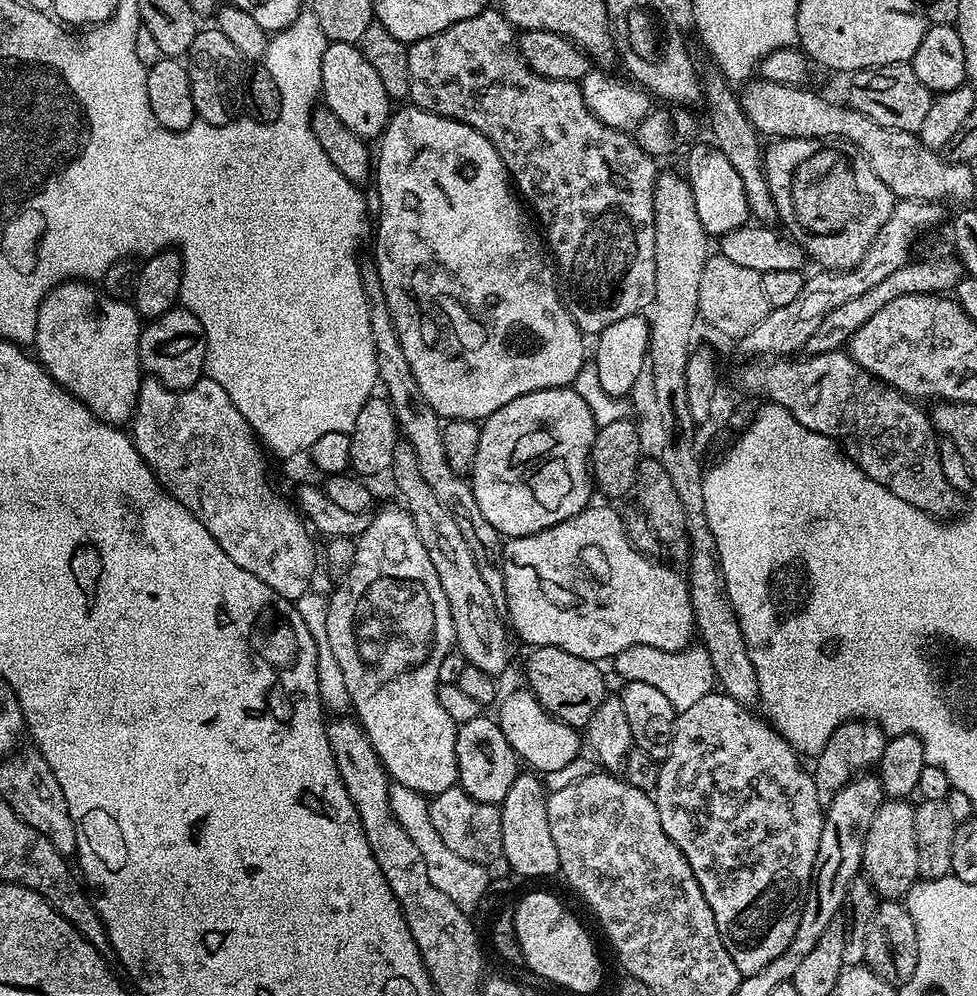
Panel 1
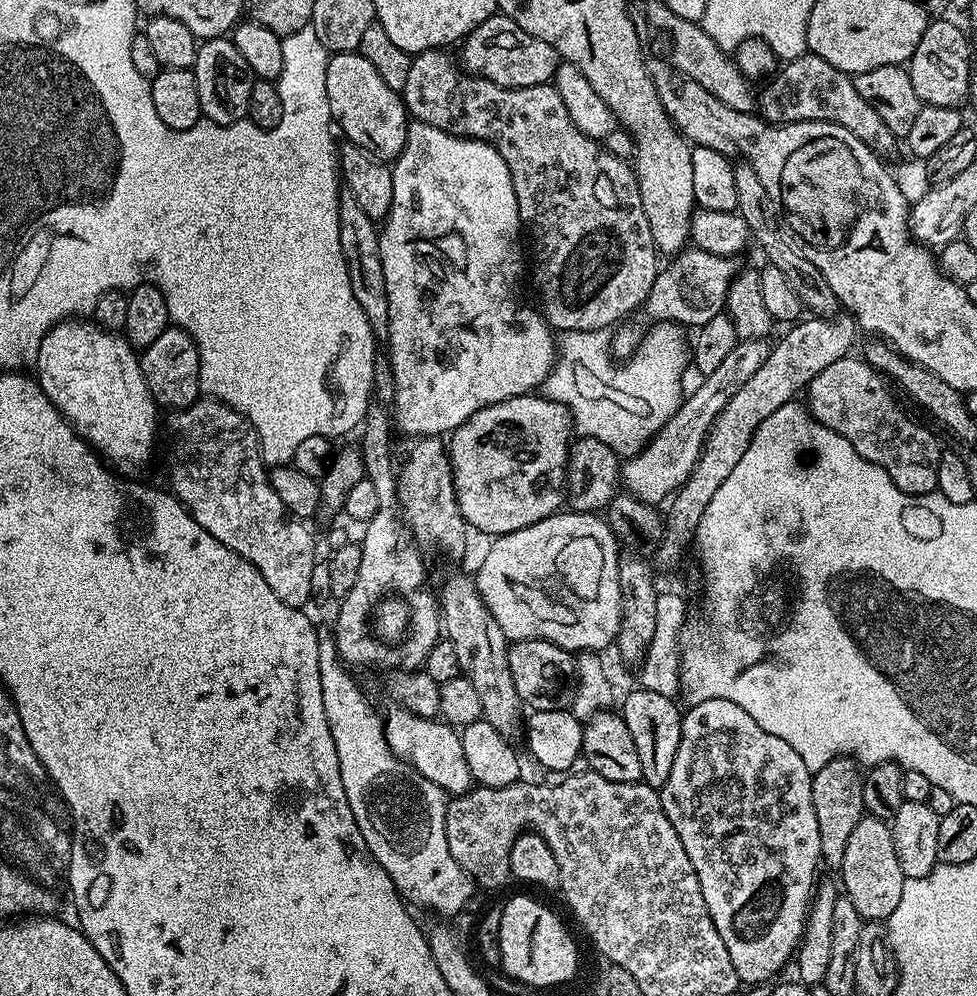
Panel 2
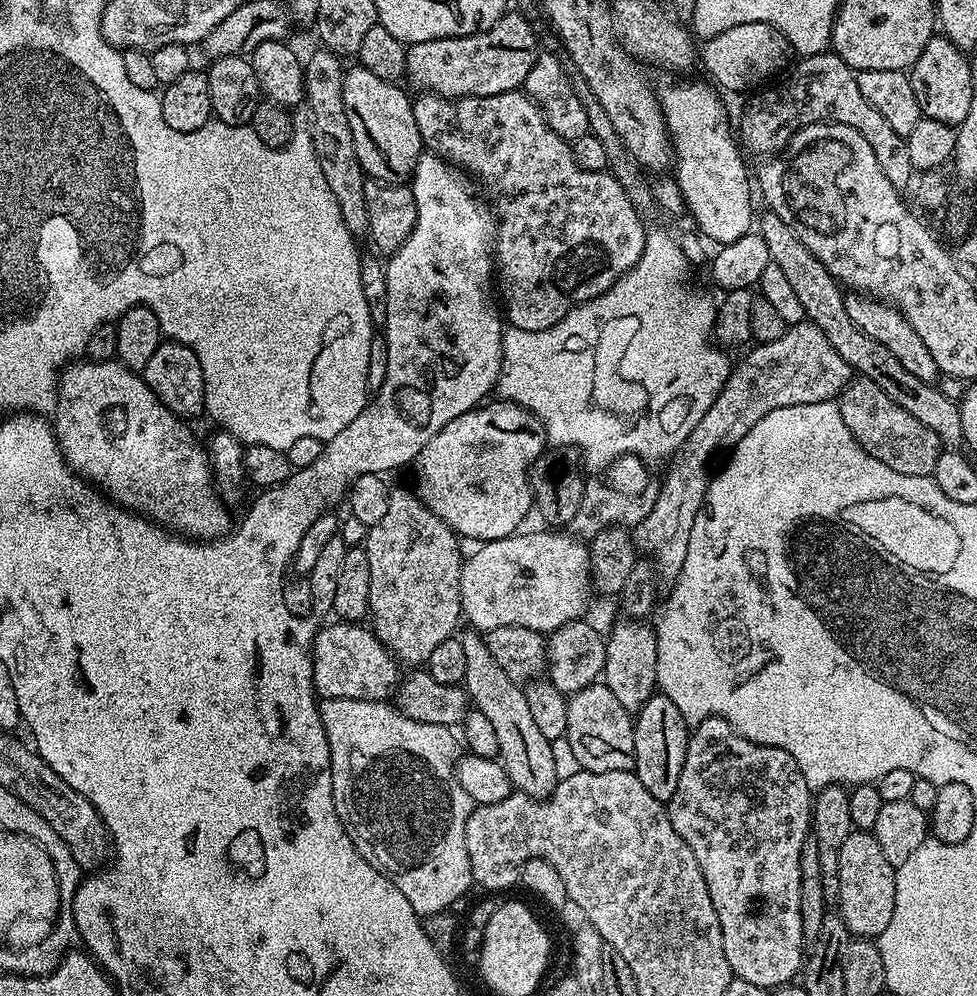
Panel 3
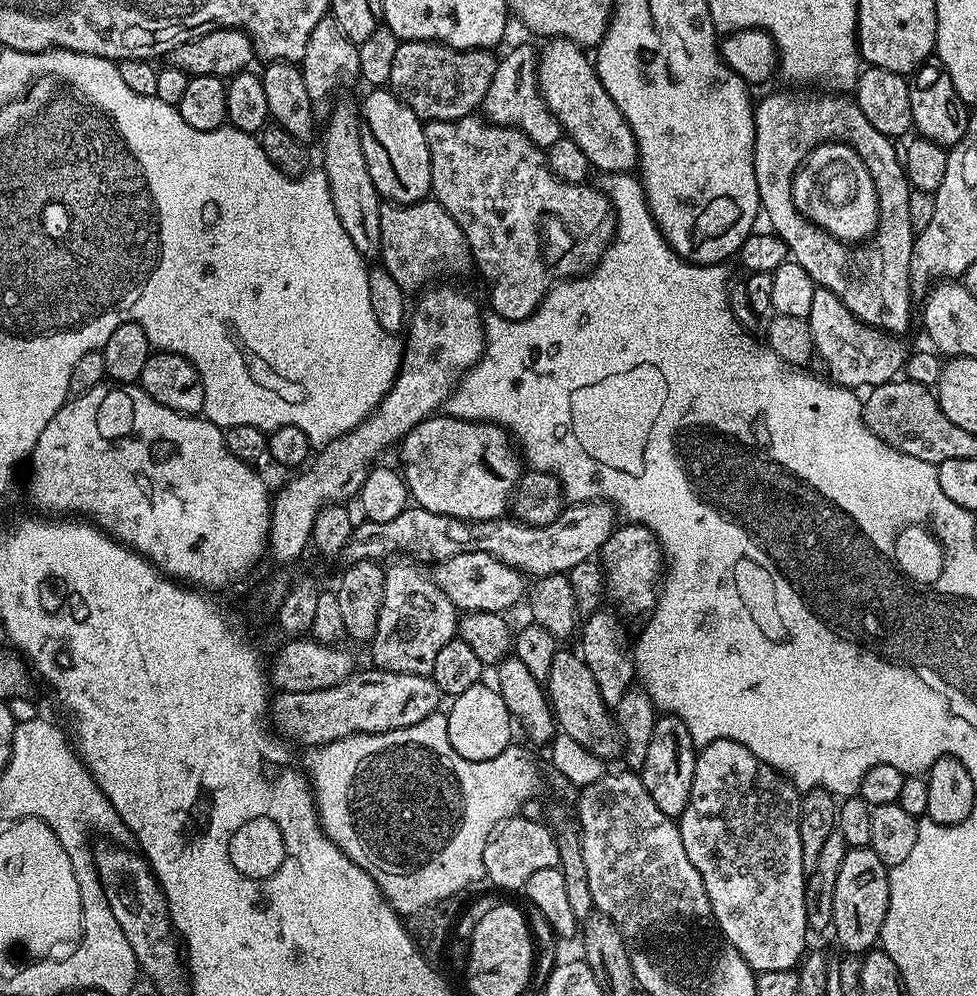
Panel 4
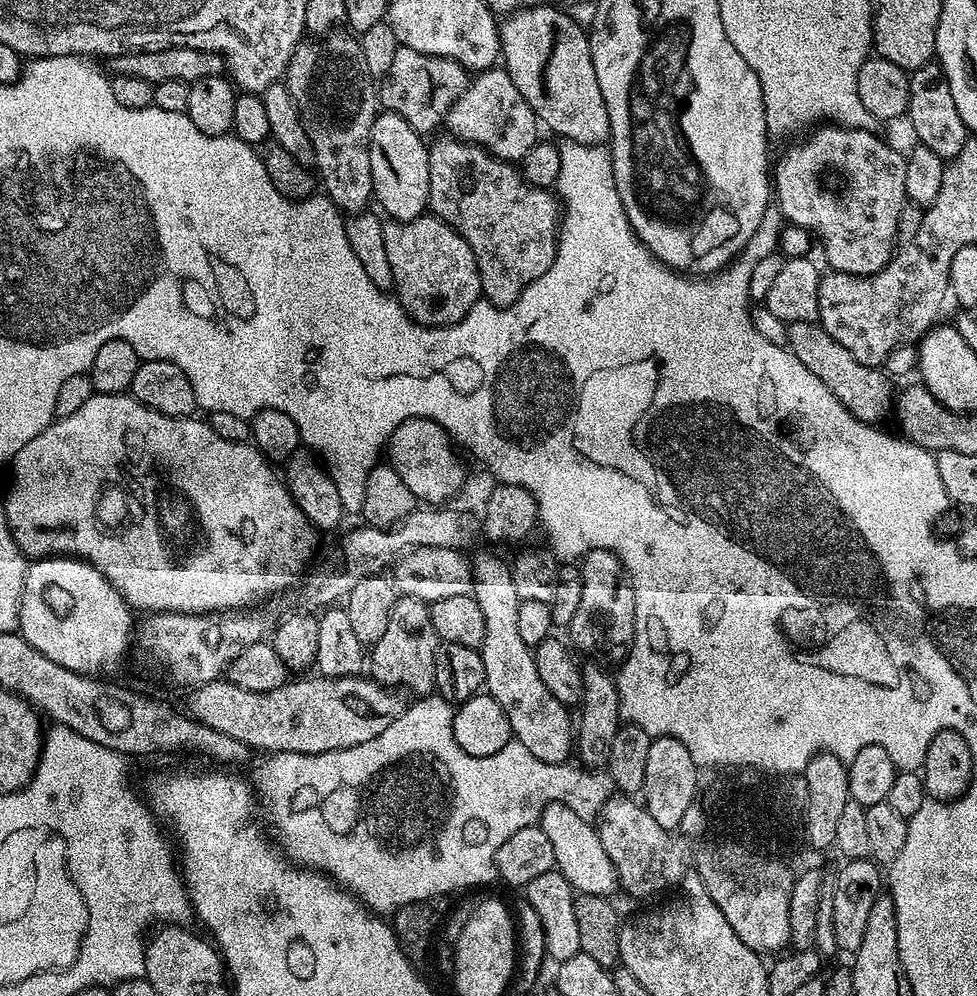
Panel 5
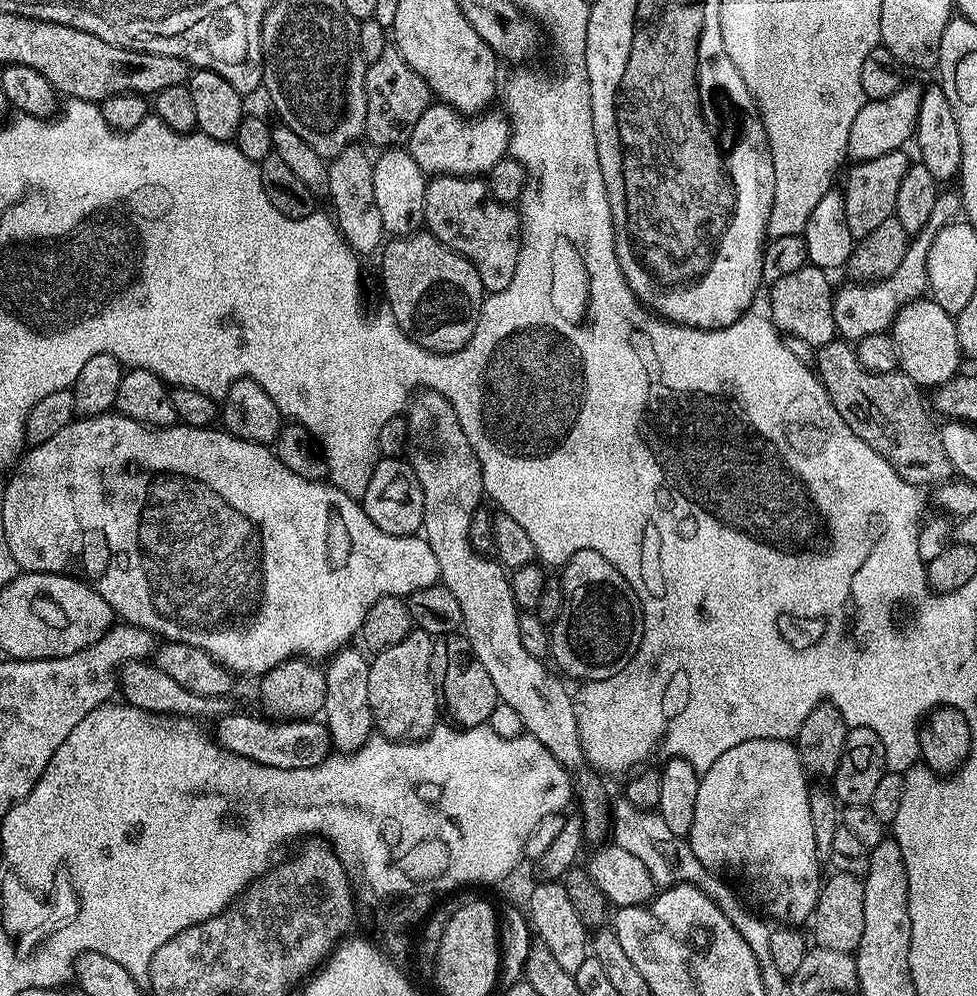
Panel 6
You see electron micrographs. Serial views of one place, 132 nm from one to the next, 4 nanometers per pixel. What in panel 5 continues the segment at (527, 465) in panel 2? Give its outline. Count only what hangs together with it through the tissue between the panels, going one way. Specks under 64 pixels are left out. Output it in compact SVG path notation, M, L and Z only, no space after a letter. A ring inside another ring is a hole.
M425 416L404 420L386 445L387 463L391 464L398 478L406 482L412 497L417 501L424 500L420 502L428 506L443 505L463 486L464 468L460 465L459 454L448 431Z

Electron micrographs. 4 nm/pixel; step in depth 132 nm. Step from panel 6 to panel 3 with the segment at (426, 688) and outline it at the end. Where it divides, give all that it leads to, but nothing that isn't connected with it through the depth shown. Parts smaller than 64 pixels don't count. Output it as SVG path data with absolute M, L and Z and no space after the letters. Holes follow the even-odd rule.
M411 487L390 491L390 506L379 522L367 529L368 537L362 541L366 562L370 562L370 627L389 652L401 665L427 665L431 652L440 643L453 639L456 623L461 623L460 611L460 570L462 555L455 532L445 520L438 518L420 501Z

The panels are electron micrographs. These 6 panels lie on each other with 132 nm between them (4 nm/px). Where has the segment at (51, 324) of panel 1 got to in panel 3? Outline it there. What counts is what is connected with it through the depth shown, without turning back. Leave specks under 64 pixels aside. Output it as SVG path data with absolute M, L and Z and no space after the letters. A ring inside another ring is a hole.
M107 360L106 362L72 362L65 367L60 374L60 383L56 389L56 410L54 413L54 431L56 440L60 444L60 452L64 455L64 463L76 473L82 480L100 489L110 500L115 500L121 508L127 508L130 512L139 512L141 516L147 516L150 520L155 520L158 524L163 524L165 528L172 529L173 532L187 536L193 540L215 540L227 533L228 528L228 508L223 504L221 493L214 483L210 457L203 443L196 441L194 433L188 429L189 425L181 420L146 386L143 375L131 372L119 360Z

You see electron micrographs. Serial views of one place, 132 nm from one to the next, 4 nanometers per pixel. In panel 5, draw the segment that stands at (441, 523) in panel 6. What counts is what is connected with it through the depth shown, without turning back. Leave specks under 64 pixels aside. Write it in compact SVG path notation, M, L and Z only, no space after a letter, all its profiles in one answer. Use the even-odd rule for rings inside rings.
M480 552L470 560L472 566L472 591L478 606L482 608L482 619L486 621L486 636L478 651L484 667L484 688L506 710L515 740L534 758L550 764L563 764L569 759L568 751L574 748L574 720L568 717L569 709L538 678L538 666L533 649L522 642L518 635L518 606L521 599L514 590L511 567L496 556Z

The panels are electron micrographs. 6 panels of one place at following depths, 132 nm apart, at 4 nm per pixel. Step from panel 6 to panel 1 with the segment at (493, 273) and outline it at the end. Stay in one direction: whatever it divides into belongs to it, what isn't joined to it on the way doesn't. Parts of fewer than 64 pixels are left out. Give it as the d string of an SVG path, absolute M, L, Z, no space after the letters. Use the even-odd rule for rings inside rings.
M489 6L484 11L474 14L474 18L454 22L454 26L450 26L438 34L430 34L430 38L422 38L408 45L408 57L410 58L408 100L417 108L445 116L451 120L457 120L478 130L494 146L494 150L498 150L517 193L523 197L527 207L533 213L536 211L540 215L540 220L544 223L545 229L543 228L543 231L546 233L546 244L556 265L558 287L570 318L574 318L574 322L579 326L581 332L599 334L602 330L606 330L606 326L610 326L610 322L618 322L618 318L643 313L645 310L651 309L654 303L654 266L656 265L654 262L654 234L656 233L654 230L654 190L658 175L657 161L653 156L644 152L629 133L619 132L600 122L586 106L577 81L551 80L550 78L542 78L536 72L531 72L528 69L528 61L520 55L514 47L513 41L512 44L508 41L512 32L514 36L514 26L504 17L504 13Z

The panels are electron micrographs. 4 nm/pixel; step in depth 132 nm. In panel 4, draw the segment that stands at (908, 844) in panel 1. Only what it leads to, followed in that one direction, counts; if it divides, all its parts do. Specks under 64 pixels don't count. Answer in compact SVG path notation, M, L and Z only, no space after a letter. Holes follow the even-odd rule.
M871 846L849 848L842 866L838 869L838 882L834 882L834 914L831 931L848 954L864 954L877 947L882 922L886 922L886 910L890 902L890 868L874 854Z

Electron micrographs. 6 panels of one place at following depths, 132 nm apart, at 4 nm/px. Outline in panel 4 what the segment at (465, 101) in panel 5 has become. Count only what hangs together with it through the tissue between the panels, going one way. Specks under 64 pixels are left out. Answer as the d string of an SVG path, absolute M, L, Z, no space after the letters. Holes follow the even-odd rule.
M520 44L513 52L499 57L494 79L490 82L490 90L486 90L486 98L482 105L482 112L494 124L501 124L507 128L516 128L526 138L533 140L538 147L547 150L558 142L562 129L558 118L546 106L540 93L538 78L536 77L537 49L528 44Z

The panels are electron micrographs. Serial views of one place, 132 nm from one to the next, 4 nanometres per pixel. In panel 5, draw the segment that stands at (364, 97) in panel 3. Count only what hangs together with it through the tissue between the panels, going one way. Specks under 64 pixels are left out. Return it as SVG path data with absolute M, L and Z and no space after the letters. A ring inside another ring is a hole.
M381 111L372 124L372 133L368 139L370 150L370 174L372 175L372 195L375 203L384 207L383 215L392 220L413 220L425 215L430 198L430 162L428 144L421 133L416 132L401 116L393 112Z

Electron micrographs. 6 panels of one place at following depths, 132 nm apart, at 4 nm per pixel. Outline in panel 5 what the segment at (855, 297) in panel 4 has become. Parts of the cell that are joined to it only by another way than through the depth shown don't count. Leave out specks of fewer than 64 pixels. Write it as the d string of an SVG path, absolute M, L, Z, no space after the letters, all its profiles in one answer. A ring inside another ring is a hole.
M839 124L820 126L807 133L808 140L786 149L780 161L774 164L774 200L781 216L789 225L814 234L819 247L820 244L824 247L824 256L829 264L827 267L833 272L873 276L888 267L898 248L898 214L902 214L902 206L909 203L906 194L906 156L874 133L867 128L841 128ZM827 168L844 175L848 183L848 196L831 196L820 189L823 172Z

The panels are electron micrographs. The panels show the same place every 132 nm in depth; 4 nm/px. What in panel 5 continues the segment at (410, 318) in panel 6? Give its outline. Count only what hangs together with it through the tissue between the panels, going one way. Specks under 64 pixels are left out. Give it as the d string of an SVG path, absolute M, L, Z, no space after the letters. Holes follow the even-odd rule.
M431 214L413 220L392 220L384 224L384 236L395 299L399 300L401 308L417 324L424 324L427 328L447 328L449 324L456 324L466 318L468 311L481 303L480 275L474 250L470 250L470 246L466 246L466 238L446 226L446 222Z

